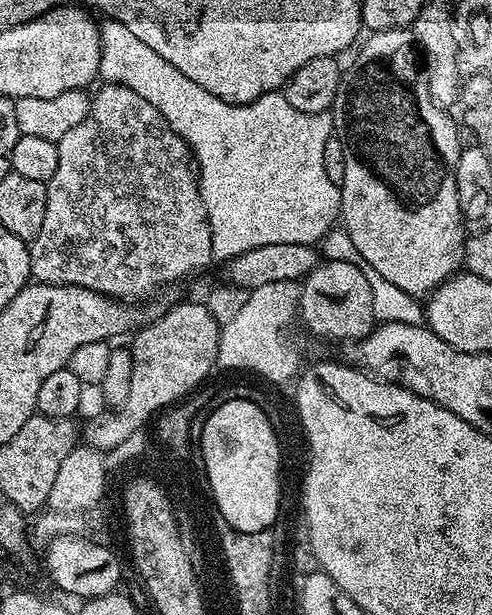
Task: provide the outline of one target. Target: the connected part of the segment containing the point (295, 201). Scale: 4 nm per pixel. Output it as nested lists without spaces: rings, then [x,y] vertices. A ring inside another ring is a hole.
[[[104,18],[101,23],[98,78],[104,84],[119,83],[123,87],[133,89],[133,93],[137,93],[137,97],[145,97],[145,101],[149,101],[149,105],[153,105],[153,109],[157,109],[157,113],[161,113],[161,117],[165,117],[165,121],[169,121],[173,133],[180,135],[190,147],[194,162],[197,164],[199,192],[203,198],[211,226],[211,254],[216,260],[235,259],[241,253],[245,253],[249,249],[257,249],[261,245],[285,245],[286,243],[315,245],[336,226],[341,215],[343,196],[340,184],[329,181],[328,175],[325,174],[325,141],[329,141],[333,137],[333,119],[328,112],[301,113],[301,109],[293,109],[293,105],[289,105],[289,101],[285,101],[285,97],[279,91],[270,91],[268,95],[263,95],[252,103],[221,101],[217,97],[213,97],[213,93],[201,89],[201,85],[189,81],[189,77],[185,77],[185,73],[181,73],[181,69],[173,69],[173,65],[169,65],[169,61],[165,61],[165,57],[161,57],[161,53],[153,53],[153,49],[149,49],[149,45],[145,45],[145,41],[133,37],[133,33],[129,33],[129,29],[125,29],[125,25],[121,25],[116,19]]]

